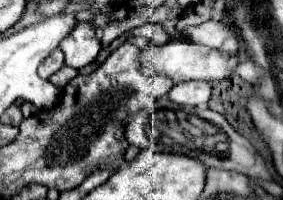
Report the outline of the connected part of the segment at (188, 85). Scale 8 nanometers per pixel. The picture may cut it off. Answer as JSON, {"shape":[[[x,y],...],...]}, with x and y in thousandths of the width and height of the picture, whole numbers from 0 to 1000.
{"shape":[[[643,410],[601,450],[601,500],[636,530],[728,530],[749,480],[735,410]]]}

